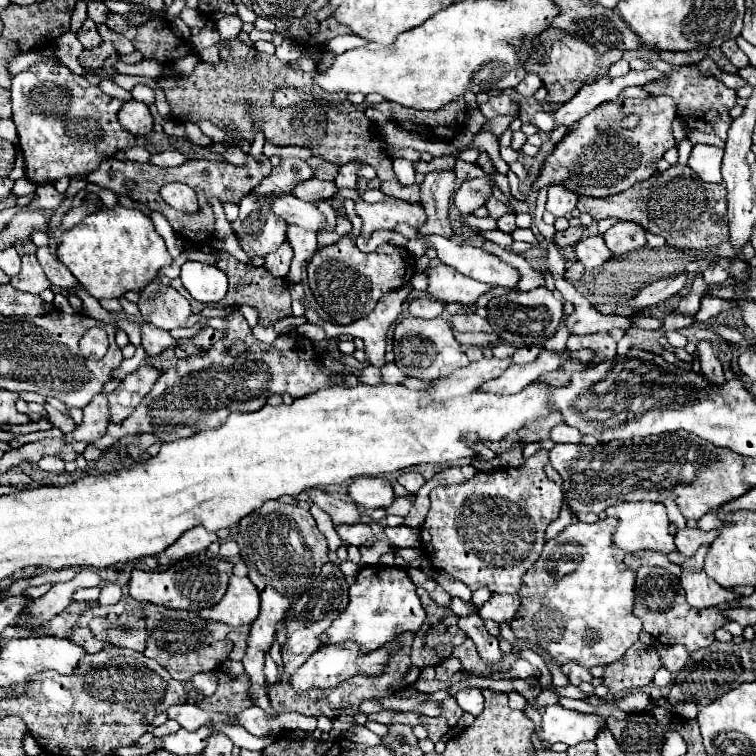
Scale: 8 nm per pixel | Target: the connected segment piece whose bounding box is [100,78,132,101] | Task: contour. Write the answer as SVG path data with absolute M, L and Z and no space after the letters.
M101 78L100 79L100 89L108 94L111 97L116 97L118 99L121 99L123 101L128 101L132 98L131 92L127 91L117 84L115 84L113 81Z

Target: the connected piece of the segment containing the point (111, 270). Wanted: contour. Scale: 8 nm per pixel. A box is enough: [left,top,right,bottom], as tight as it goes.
[57,205,173,299]

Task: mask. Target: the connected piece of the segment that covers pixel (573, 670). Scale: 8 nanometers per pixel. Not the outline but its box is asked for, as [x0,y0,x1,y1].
[561,661,593,685]

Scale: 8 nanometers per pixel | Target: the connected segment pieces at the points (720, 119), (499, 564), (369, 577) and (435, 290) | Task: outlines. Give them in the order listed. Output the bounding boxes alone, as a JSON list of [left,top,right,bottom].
[[643,65,735,139],[421,449,563,593],[321,565,425,655],[421,265,491,307]]

